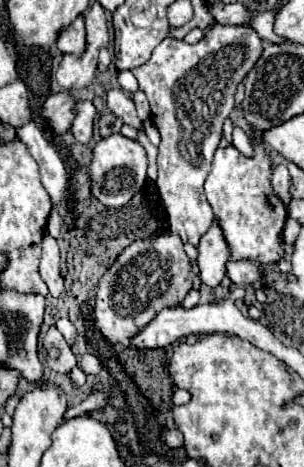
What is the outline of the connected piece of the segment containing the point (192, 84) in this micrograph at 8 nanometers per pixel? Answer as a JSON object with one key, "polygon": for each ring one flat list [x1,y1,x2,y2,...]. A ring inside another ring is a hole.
{"polygon":[[214,24,200,44,186,44,172,36,164,38,154,48,152,58,132,70,140,90,150,100,152,120,162,136,156,184,168,212,170,232,178,234,182,242,196,246,214,220,202,186,222,136,222,124,234,108,236,84,252,70,260,52,262,42,252,28]]}

